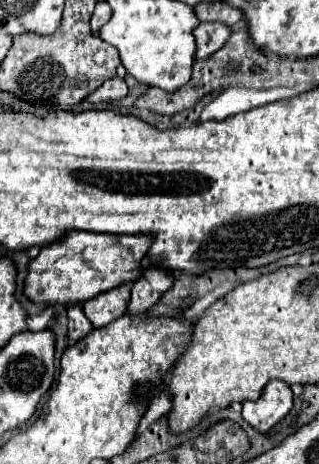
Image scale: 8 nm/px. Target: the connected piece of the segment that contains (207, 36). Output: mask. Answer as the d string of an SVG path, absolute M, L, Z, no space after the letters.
M200 22L200 26L194 30L196 34L196 56L198 58L210 58L216 50L220 50L220 46L224 46L224 42L230 38L230 28L218 22Z

